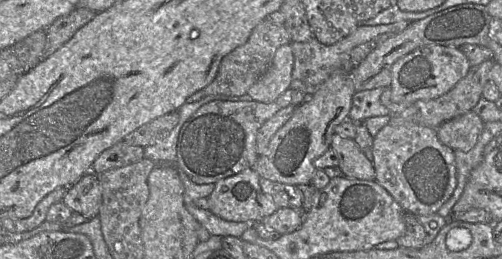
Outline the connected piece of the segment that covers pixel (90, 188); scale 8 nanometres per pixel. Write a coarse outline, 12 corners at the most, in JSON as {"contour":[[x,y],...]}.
{"contour":[[86,173],[61,201],[87,219],[99,216],[98,175]]}

